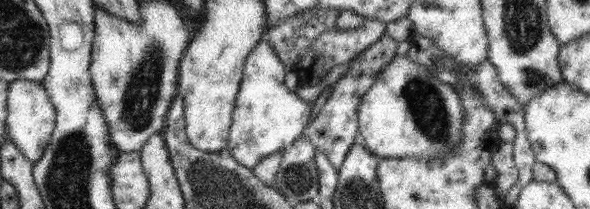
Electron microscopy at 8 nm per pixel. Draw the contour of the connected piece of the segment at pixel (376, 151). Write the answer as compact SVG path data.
M407 54L395 55L358 107L359 139L376 158L430 158L450 154L462 142L465 114L455 88L435 78Z

